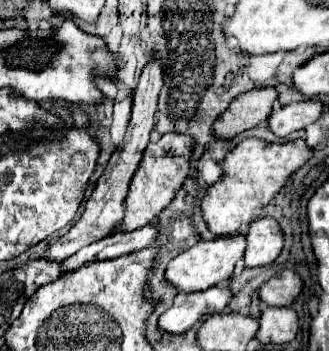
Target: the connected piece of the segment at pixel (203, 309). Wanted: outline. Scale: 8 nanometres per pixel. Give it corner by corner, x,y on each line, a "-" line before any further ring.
210,287
208,291
198,291
198,293
188,293
172,305
166,313
160,315
158,327
168,333
184,333
198,321
202,321
206,315
220,313
230,301
234,299
232,289
226,287

